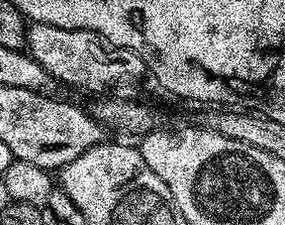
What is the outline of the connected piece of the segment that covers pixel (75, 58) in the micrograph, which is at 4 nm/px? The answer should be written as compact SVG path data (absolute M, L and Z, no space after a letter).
M28 24L26 41L28 55L52 76L53 81L70 84L84 92L104 94L107 88L116 88L119 84L132 84L146 76L144 60L134 50L117 44L109 44L96 32L87 32L81 28L63 28L49 24Z

